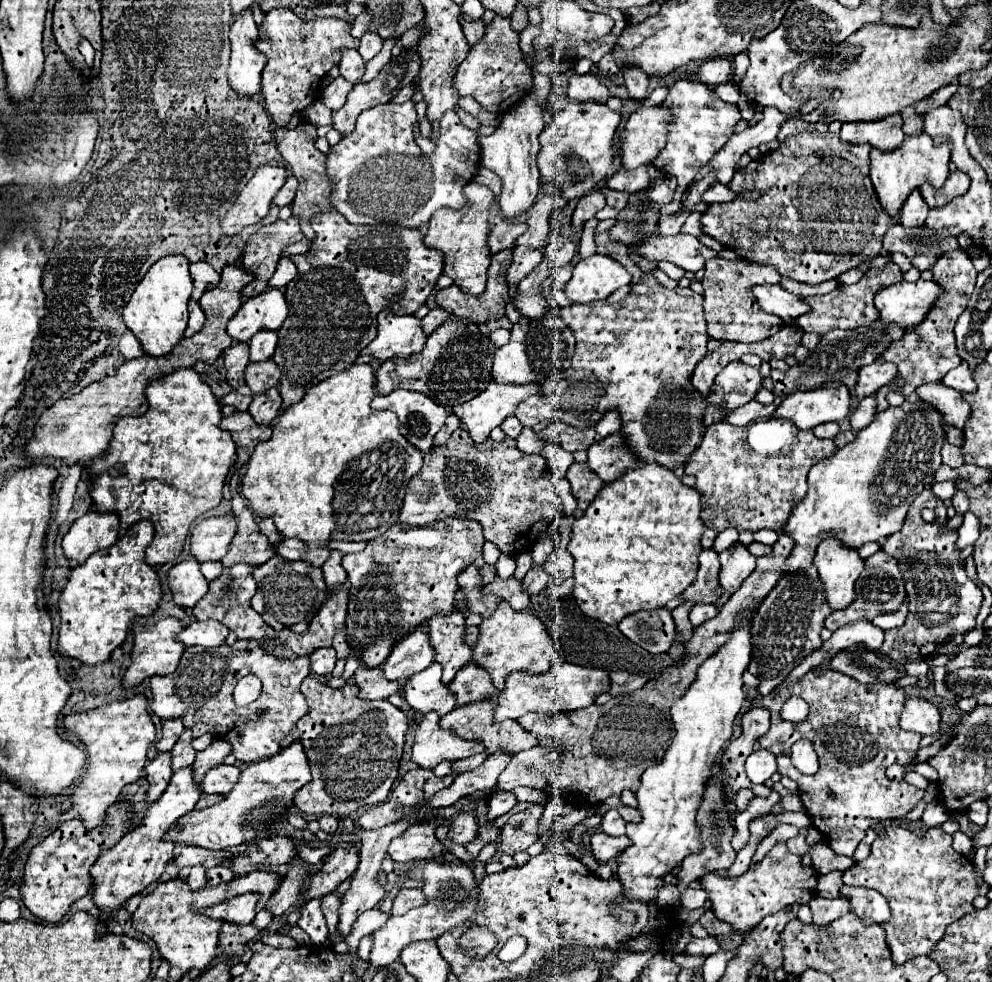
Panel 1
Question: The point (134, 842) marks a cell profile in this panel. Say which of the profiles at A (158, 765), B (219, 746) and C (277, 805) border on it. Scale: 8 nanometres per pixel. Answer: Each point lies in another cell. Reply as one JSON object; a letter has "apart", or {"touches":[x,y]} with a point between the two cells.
{"A":{"touches":[165,789]},"B":{"touches":[193,775]},"C":{"touches":[172,825]}}

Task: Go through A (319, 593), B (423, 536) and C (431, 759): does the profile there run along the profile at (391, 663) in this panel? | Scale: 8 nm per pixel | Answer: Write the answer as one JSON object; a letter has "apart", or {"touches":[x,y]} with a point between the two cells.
{"A":"apart","B":{"touches":[401,639]},"C":"apart"}

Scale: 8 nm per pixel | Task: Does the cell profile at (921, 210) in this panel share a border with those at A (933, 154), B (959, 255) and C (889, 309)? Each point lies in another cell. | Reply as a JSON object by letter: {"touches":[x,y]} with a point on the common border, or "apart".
{"A":{"touches":[906,199]},"B":"apart","C":"apart"}

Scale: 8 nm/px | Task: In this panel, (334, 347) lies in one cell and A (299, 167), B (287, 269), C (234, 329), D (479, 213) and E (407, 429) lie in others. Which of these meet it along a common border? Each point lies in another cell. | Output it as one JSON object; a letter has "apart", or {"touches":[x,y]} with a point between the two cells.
{"A":{"touches":[312,217]},"B":{"touches":[295,271]},"C":{"touches":[287,309]},"D":{"touches":[436,249]},"E":"apart"}

